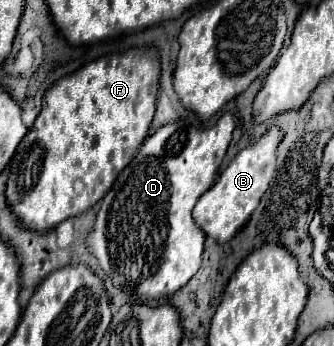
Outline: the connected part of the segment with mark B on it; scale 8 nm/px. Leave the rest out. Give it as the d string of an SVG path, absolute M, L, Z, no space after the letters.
M271 126L253 146L239 152L233 162L219 174L217 182L197 200L193 208L193 220L195 224L199 224L199 228L203 228L207 236L217 240L219 244L225 244L249 220L277 170L277 146L281 144L281 140L283 132L277 126Z

